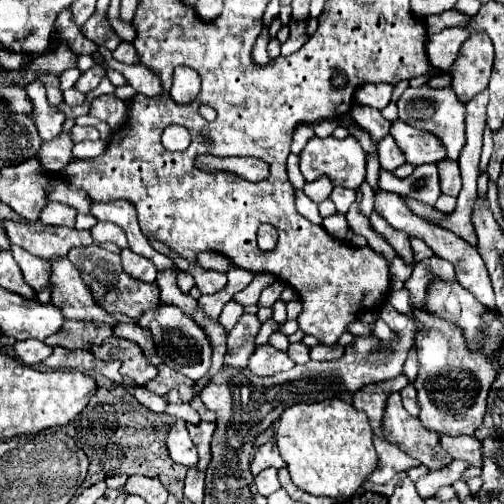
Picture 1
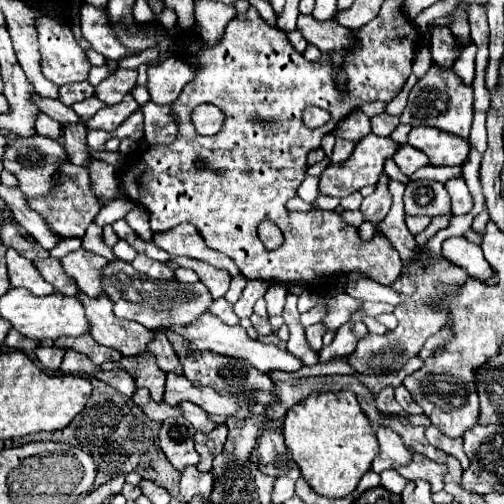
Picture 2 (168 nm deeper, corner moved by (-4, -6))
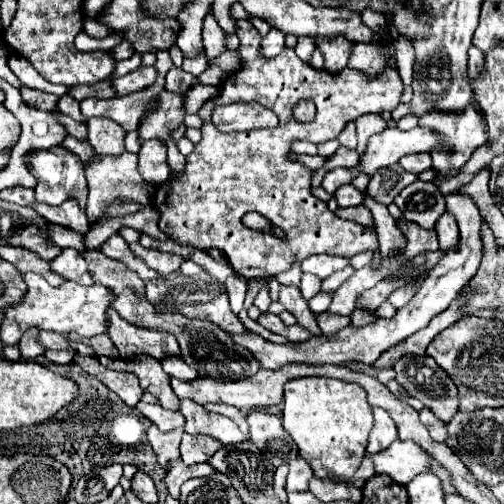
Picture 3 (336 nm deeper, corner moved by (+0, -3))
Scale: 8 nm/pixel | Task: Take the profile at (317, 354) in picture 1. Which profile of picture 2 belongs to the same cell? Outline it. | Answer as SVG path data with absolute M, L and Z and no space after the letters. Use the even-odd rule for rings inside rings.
M359 321L345 323L343 327L339 327L333 343L321 349L321 363L326 364L333 357L350 355L356 349L359 339L363 339L365 335L367 335L367 327L363 323Z

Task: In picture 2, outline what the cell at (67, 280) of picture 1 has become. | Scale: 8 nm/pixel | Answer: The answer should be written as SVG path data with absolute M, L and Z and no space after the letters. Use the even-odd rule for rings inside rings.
M79 293L79 299L85 305L87 319L91 323L91 337L107 347L117 349L121 355L141 355L151 341L153 331L141 323L117 319L113 313L113 301L109 297L91 299L85 293Z

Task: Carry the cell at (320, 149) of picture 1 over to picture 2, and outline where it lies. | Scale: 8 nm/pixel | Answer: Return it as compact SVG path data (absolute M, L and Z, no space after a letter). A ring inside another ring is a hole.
M377 135L365 137L361 143L355 145L355 153L353 153L345 163L339 163L339 165L333 165L333 163L331 163L331 165L323 171L319 191L321 191L323 195L347 197L347 195L359 191L359 189L365 187L365 185L375 185L375 183L379 181L379 175L383 173L385 161L387 161L389 157L393 157L397 149L399 149L399 145L397 145L391 137L377 137Z

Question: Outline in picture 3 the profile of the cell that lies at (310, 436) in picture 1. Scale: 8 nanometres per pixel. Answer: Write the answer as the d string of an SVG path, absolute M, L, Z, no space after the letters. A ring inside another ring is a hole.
M295 378L285 384L283 428L307 460L315 478L349 482L365 456L373 428L371 406L359 384L331 378Z

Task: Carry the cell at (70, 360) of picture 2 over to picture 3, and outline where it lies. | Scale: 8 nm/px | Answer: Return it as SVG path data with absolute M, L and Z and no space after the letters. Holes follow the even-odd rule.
M95 366L95 378L99 378L109 390L113 390L127 406L135 406L143 396L139 378L131 372L117 372L103 366Z

